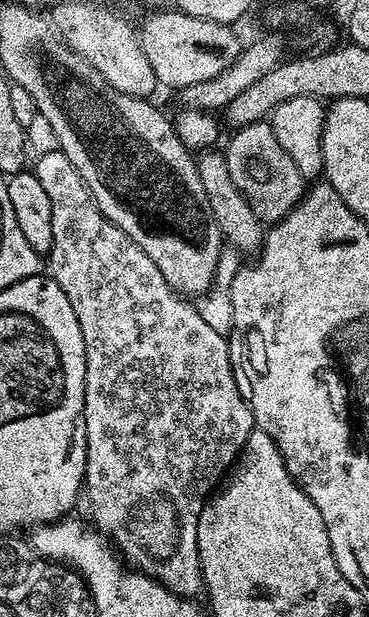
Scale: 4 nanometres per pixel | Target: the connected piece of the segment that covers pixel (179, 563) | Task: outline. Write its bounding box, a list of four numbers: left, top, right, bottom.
[33,151,256,597]

